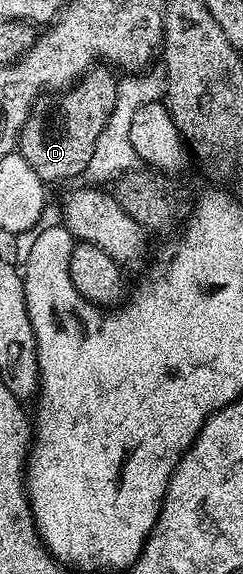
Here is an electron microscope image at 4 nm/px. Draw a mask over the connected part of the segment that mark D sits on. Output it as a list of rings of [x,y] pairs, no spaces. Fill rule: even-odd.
[[[107,66],[93,67],[87,75],[57,94],[49,107],[37,106],[22,125],[18,152],[45,184],[83,176],[98,142],[98,133],[106,129],[106,121],[110,121],[110,113],[114,113],[118,79],[111,73]]]

